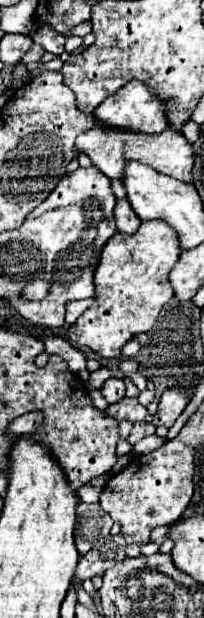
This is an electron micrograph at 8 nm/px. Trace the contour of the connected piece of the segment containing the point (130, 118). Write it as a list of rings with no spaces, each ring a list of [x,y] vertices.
[[[130,81],[124,85],[118,93],[110,95],[98,109],[94,111],[98,121],[104,127],[112,129],[124,129],[124,131],[136,131],[136,133],[162,133],[166,129],[166,113],[164,113],[164,101],[160,101],[142,81]]]

